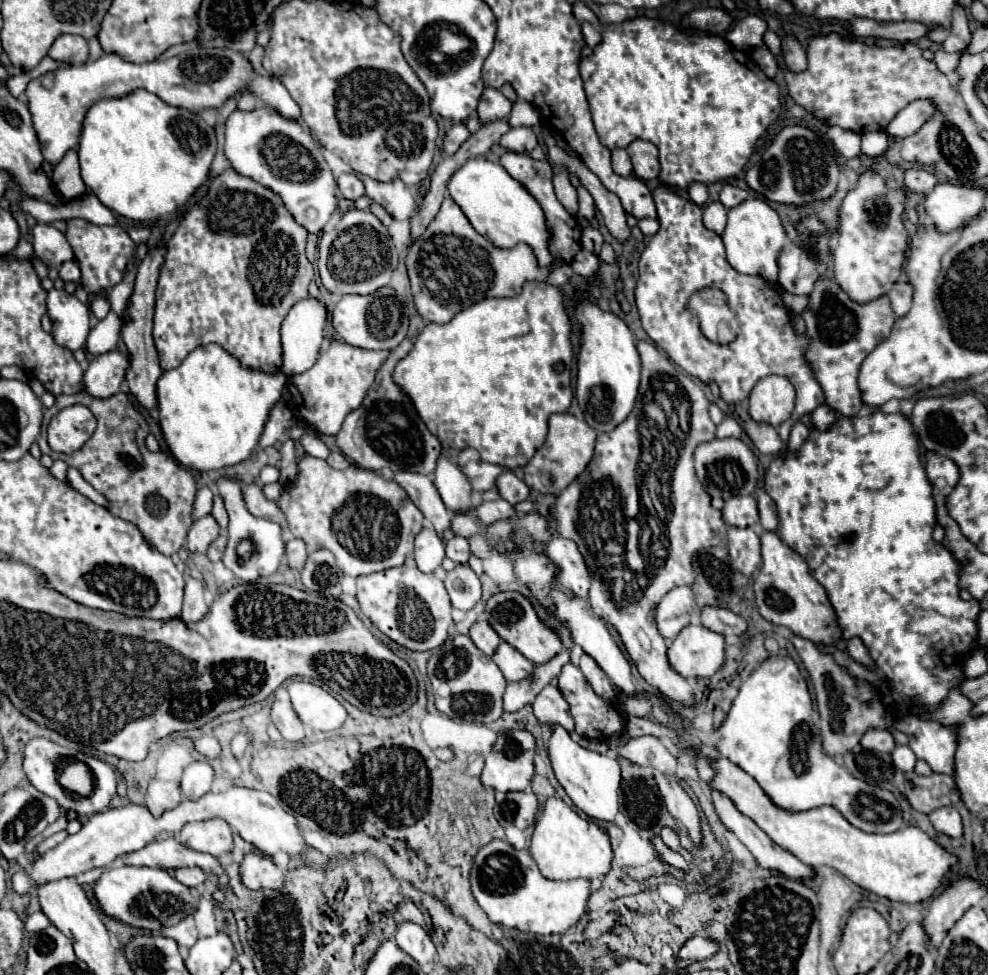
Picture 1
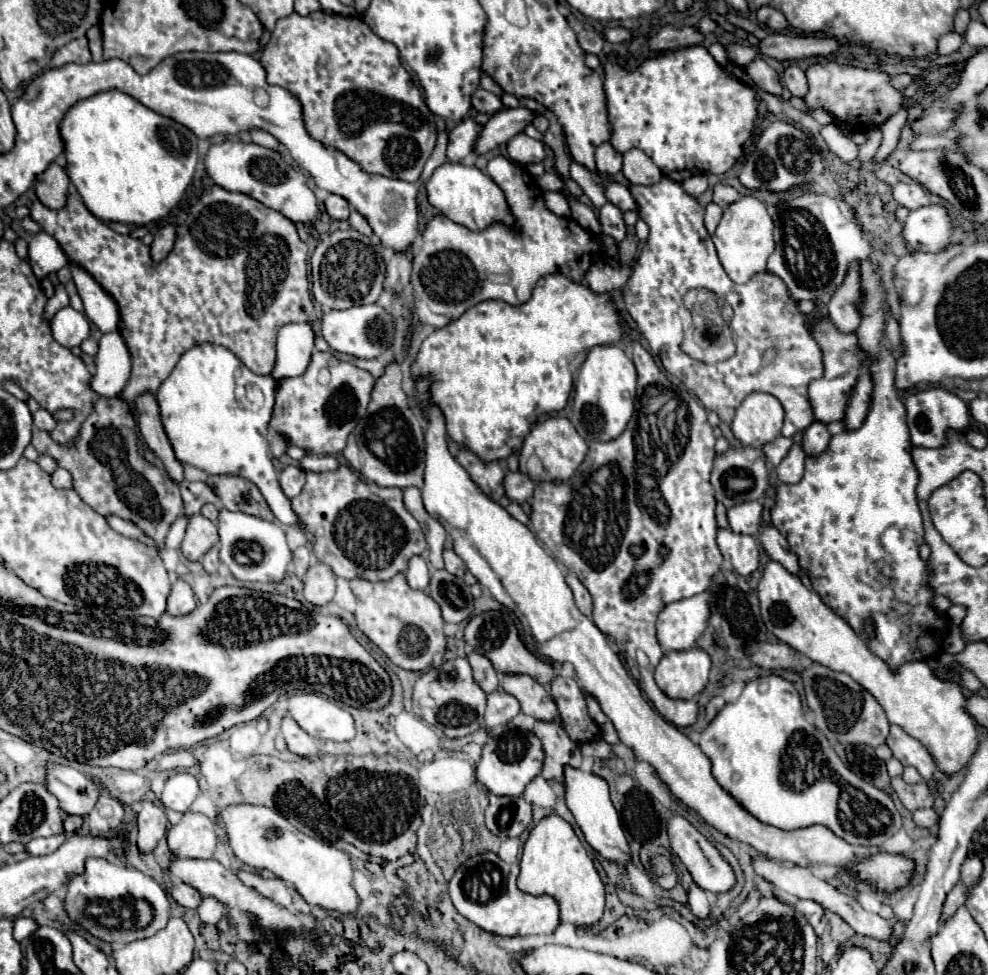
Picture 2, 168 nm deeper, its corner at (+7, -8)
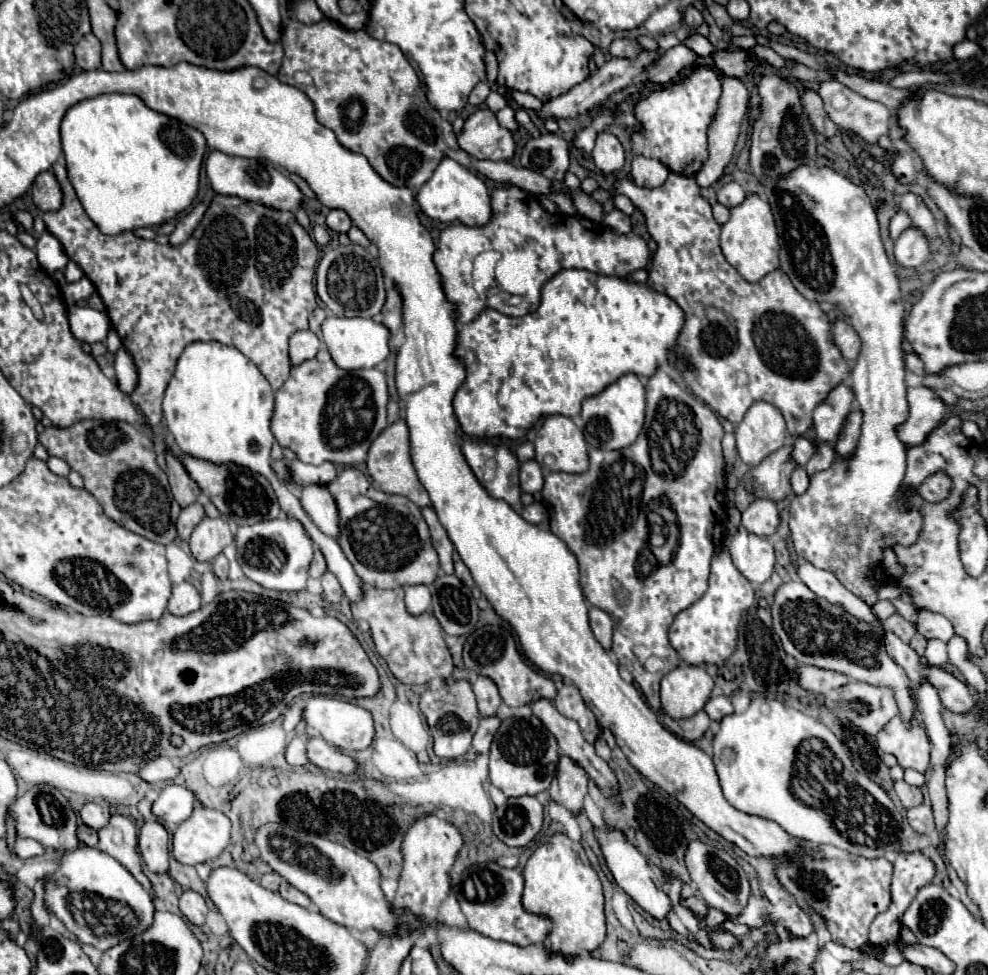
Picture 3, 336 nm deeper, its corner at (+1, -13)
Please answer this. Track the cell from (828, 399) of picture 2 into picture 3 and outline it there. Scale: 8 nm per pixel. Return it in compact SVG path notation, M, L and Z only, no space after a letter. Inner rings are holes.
M840 383L828 393L828 397L820 405L816 405L814 429L818 433L818 441L834 443L838 439L842 423L844 423L846 415L850 413L852 401L854 401L852 389L848 389L844 383Z

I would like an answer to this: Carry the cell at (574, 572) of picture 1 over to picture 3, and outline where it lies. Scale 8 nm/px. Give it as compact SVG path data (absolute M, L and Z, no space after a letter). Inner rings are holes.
M594 605L588 607L588 617L590 617L590 627L592 627L596 639L598 639L606 649L610 649L614 619L612 619L606 611L602 611L602 609L594 607Z

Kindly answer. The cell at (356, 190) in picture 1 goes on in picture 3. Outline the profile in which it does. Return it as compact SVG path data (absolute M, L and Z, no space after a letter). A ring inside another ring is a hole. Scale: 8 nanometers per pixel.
M330 209L326 217L326 225L336 233L346 233L352 227L352 219L342 209Z

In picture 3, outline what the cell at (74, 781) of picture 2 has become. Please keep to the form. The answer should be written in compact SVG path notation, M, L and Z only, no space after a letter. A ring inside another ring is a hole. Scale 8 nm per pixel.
M88 801L80 807L80 817L82 817L82 823L86 823L88 827L92 829L100 829L108 823L110 819L110 805L108 803L94 803L94 801Z

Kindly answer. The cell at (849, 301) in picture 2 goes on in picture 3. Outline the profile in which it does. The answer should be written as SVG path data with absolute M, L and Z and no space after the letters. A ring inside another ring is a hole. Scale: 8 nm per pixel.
M836 319L832 323L832 337L834 337L834 343L838 345L838 349L842 351L844 359L852 361L852 359L858 357L858 353L860 353L860 339L858 339L858 333L854 331L854 327L844 323L842 319Z

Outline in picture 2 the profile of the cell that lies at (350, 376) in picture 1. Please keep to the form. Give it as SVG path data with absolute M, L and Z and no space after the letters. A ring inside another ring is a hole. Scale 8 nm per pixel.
M314 350L310 366L302 376L296 378L284 378L278 382L276 388L276 404L274 404L274 414L270 420L270 428L278 432L288 444L294 444L302 448L306 454L340 454L346 448L348 434L356 428L358 420L364 418L370 394L374 390L376 380L368 370L362 370L354 366L352 362L340 360L332 350L328 352L318 352Z

